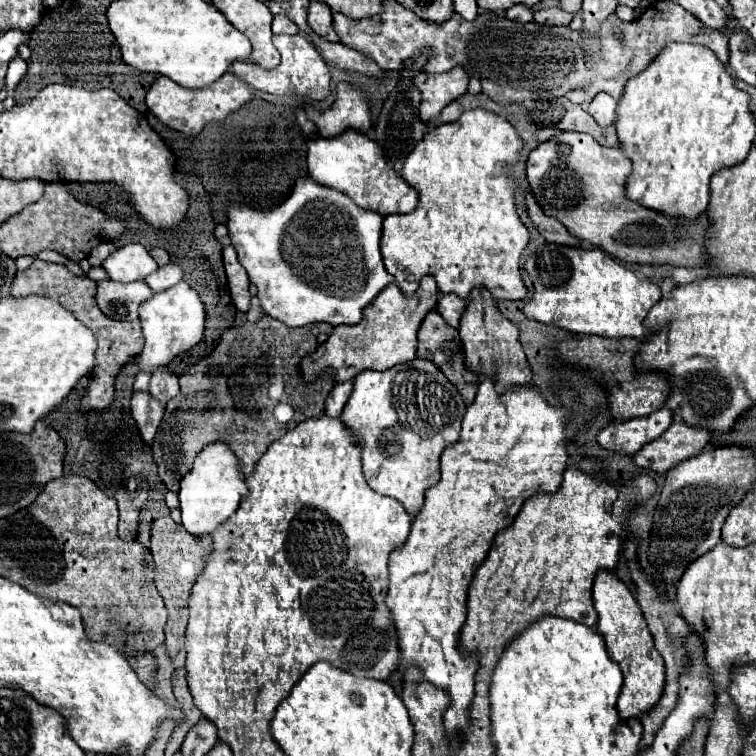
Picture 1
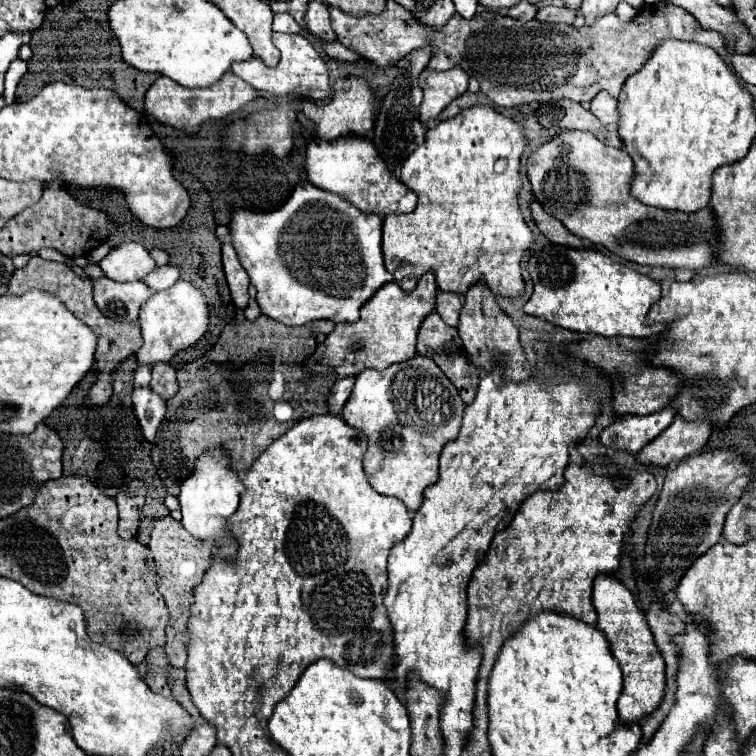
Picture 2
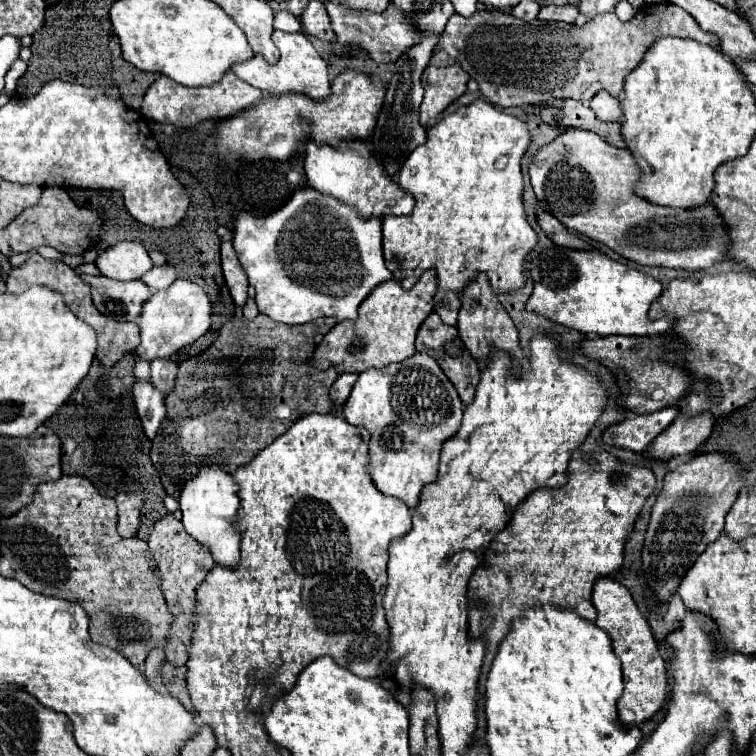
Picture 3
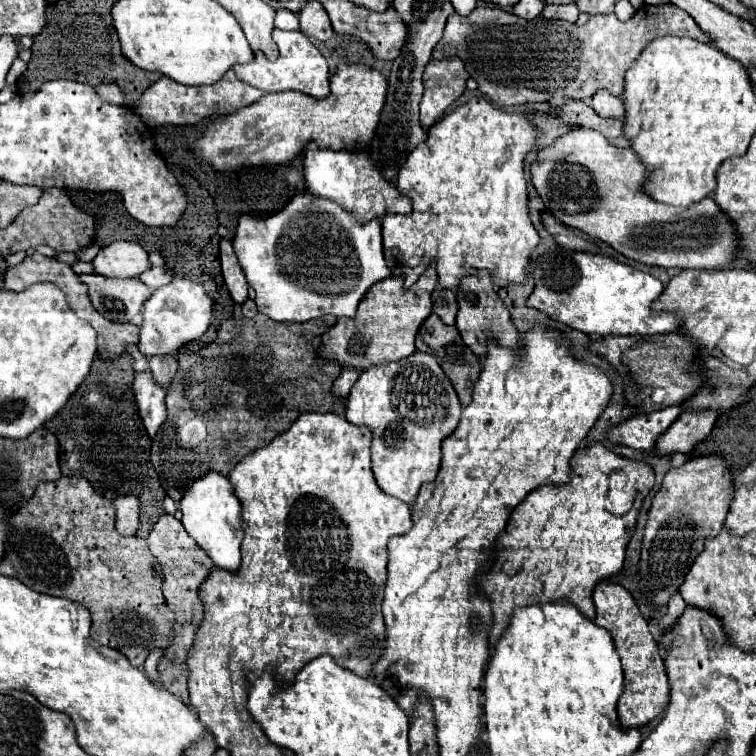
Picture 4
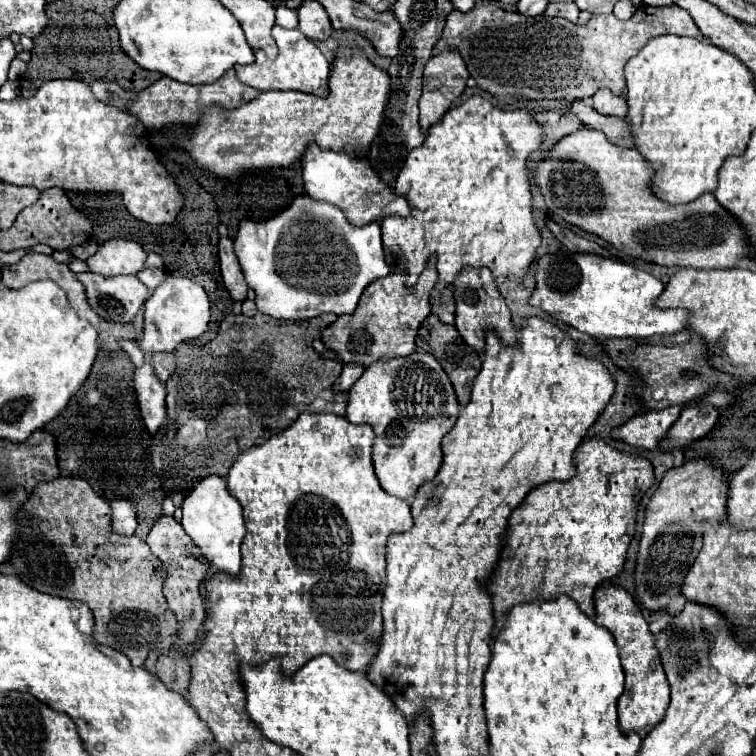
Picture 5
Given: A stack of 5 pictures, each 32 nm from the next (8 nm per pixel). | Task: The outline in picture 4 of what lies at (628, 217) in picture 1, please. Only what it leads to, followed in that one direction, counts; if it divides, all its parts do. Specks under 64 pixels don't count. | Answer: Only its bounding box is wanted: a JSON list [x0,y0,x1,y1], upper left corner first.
[530,128,740,270]

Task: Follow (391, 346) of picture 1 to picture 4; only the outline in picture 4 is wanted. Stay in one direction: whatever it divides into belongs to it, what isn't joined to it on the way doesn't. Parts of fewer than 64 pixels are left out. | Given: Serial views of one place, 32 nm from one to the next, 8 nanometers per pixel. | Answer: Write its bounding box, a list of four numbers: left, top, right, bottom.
[318,264,438,370]

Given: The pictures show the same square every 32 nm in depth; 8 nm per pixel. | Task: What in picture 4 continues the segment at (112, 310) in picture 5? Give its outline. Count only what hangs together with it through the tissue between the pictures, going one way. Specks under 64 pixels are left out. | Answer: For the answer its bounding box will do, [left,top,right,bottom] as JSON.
[78,274,150,322]

